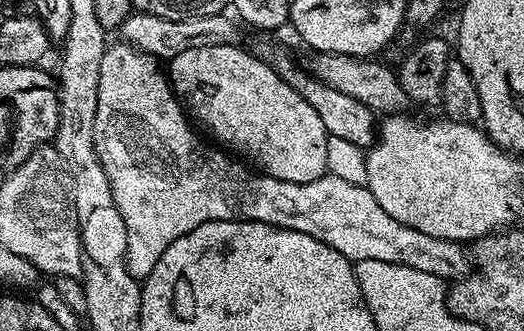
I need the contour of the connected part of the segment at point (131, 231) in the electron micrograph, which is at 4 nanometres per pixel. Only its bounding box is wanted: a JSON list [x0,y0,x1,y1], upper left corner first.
[95,43,471,282]

